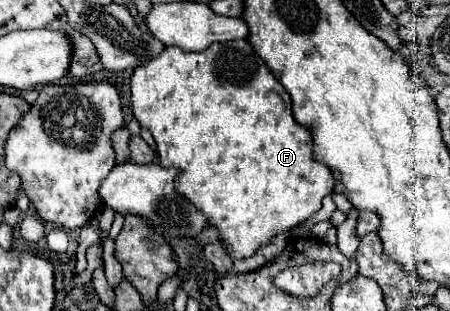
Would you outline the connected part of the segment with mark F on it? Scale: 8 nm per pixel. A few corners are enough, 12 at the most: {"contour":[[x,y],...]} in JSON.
{"contour":[[248,41],[166,47],[132,113],[246,259],[332,193]]}

